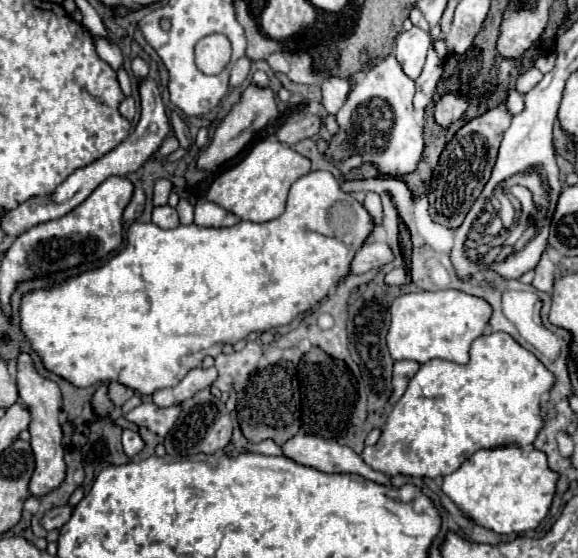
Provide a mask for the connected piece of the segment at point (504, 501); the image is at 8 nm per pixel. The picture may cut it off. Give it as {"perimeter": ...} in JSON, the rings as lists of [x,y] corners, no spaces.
{"perimeter":[[[502,445],[492,449],[480,449],[474,455],[466,459],[454,473],[444,477],[442,489],[444,493],[466,513],[474,519],[474,523],[492,529],[496,533],[524,533],[530,529],[536,529],[540,521],[548,515],[552,499],[556,495],[556,483],[560,479],[560,473],[548,467],[548,457],[544,451],[538,451],[530,447],[526,451],[518,445]]]}

